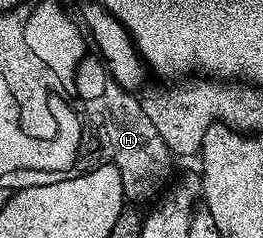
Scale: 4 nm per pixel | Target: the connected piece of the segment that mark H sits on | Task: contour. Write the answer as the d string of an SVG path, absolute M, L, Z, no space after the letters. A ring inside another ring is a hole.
M92 63L88 71L80 71L80 75L84 75L84 79L80 79L80 95L84 95L84 107L80 107L80 111L84 111L84 123L88 123L88 131L92 131L88 139L96 139L96 143L104 147L104 151L100 151L100 162L118 169L129 204L151 204L173 178L171 149L158 137L158 129L150 125L150 117L142 113L142 105L124 99L124 95L104 79L104 71L100 71L96 63Z

